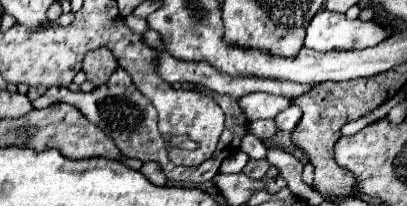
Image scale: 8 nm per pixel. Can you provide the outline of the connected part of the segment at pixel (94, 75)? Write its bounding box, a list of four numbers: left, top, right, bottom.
[82,47,118,87]

